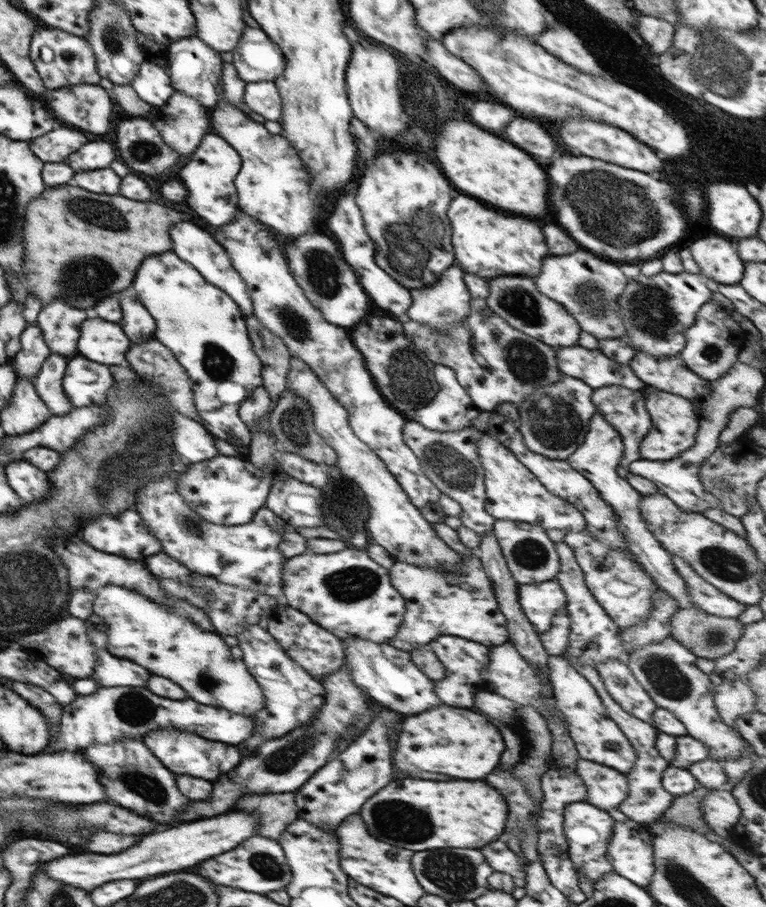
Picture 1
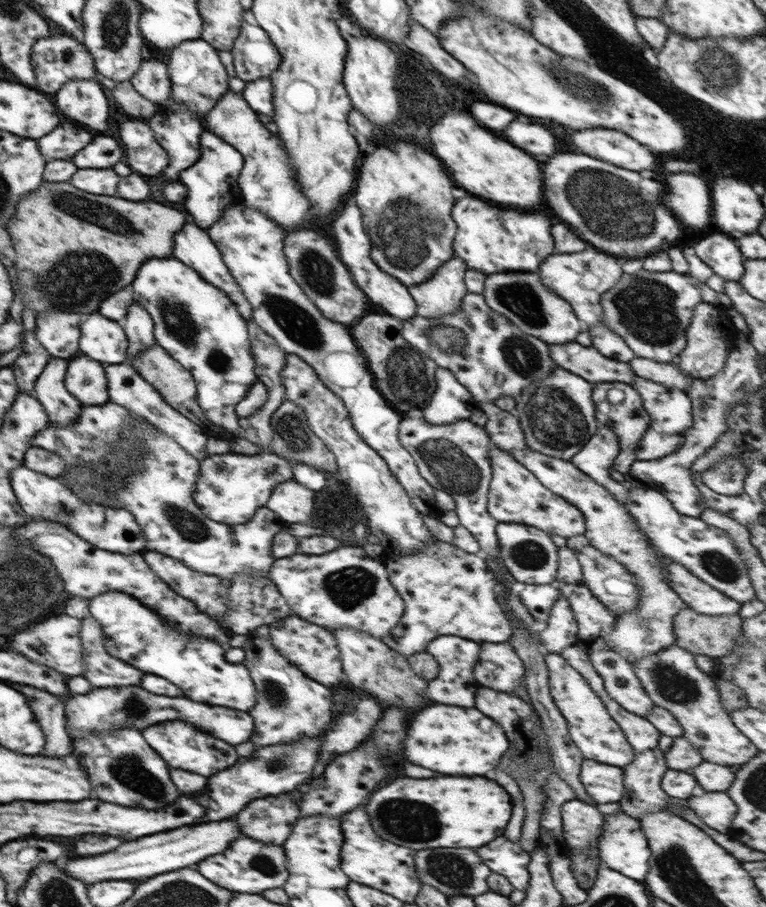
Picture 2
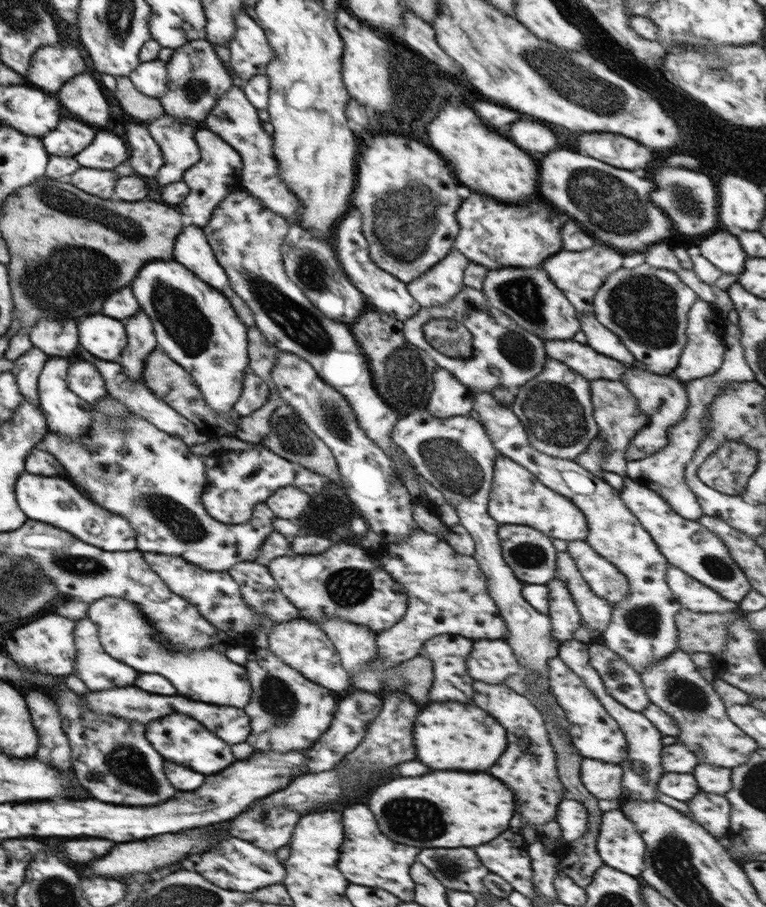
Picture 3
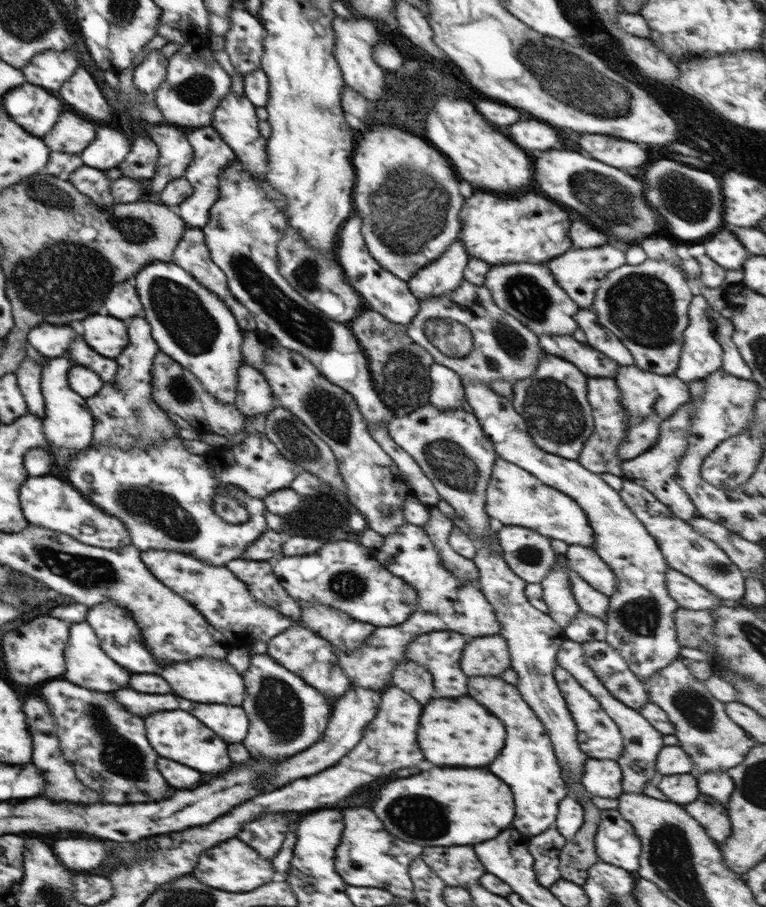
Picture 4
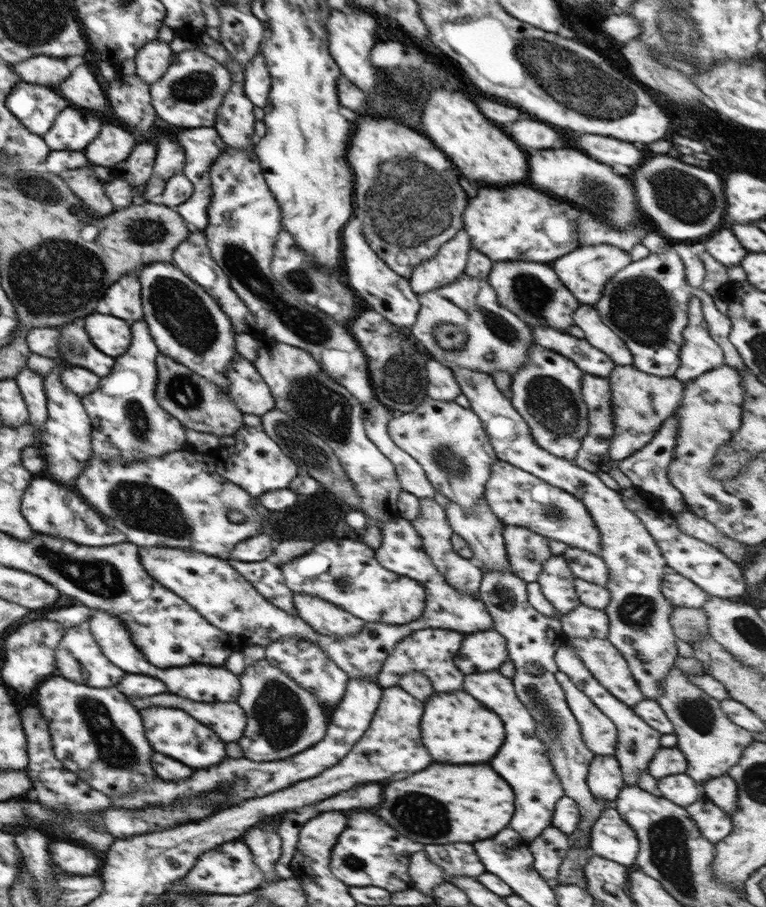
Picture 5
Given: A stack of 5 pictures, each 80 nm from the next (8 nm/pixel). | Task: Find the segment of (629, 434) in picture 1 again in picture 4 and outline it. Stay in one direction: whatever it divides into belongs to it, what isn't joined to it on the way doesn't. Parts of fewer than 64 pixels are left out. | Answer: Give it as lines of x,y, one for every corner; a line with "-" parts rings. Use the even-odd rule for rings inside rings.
588,378
587,399
592,407
593,431
585,440
584,446
578,455
577,461
586,470
596,474
610,472
622,477
624,461
617,454
617,446
627,435
627,410
621,402
621,392
616,381
611,378

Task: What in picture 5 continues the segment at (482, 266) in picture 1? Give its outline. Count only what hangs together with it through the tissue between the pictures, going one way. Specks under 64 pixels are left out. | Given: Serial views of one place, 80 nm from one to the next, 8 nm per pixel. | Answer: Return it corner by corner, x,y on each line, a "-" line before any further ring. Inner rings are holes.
512,186
512,188
480,188
476,198
470,200
464,212
463,228
470,234
470,243
476,250
480,250
492,262
520,260
523,262
554,262
556,258
564,256
578,248
578,222
580,212
570,206
568,202
550,198
538,190
526,186

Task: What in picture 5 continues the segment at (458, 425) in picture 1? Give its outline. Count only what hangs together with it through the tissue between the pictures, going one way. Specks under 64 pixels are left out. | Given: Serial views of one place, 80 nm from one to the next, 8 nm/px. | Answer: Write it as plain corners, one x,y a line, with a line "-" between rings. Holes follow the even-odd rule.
430,358
426,363
430,399
452,402
462,393
454,372
449,366

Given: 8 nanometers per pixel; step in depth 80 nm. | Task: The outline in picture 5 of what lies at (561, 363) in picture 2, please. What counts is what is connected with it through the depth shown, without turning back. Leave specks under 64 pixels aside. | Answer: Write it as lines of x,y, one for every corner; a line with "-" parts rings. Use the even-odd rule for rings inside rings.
536,325
531,332
535,345
569,358
584,373
607,378
616,366
607,354
592,348
586,340
574,338
548,325

